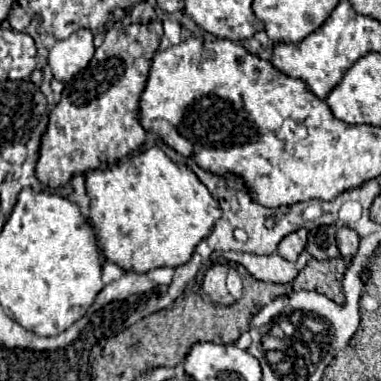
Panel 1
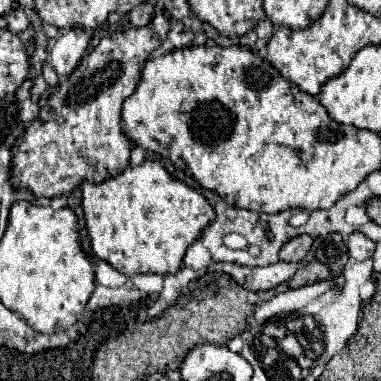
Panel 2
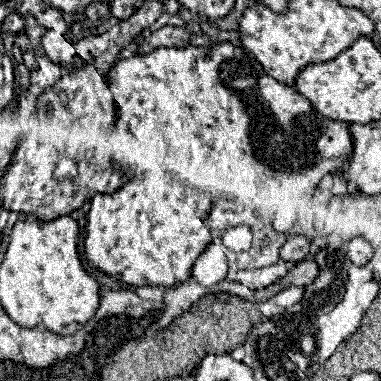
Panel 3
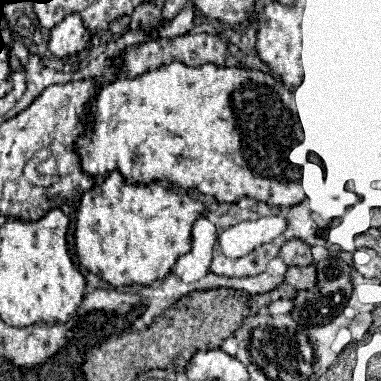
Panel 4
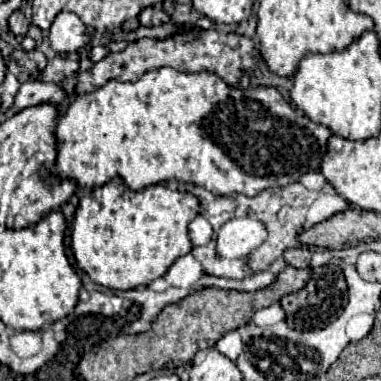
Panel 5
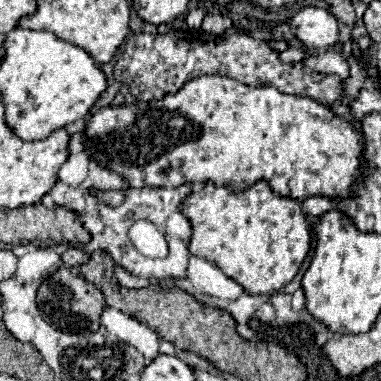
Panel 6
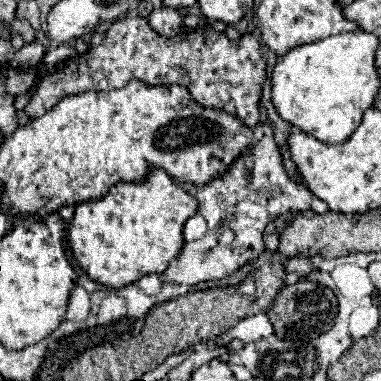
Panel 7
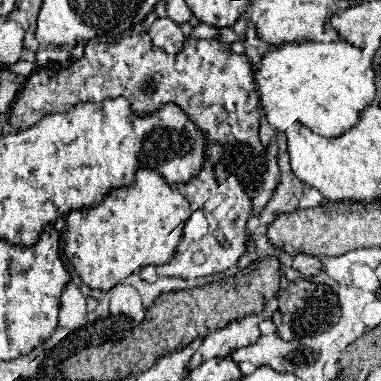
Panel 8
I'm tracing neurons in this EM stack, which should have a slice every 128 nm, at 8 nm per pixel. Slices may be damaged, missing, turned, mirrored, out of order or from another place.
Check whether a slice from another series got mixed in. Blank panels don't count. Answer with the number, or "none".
none

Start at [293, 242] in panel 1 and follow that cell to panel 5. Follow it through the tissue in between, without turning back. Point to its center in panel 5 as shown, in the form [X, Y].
[297, 257]

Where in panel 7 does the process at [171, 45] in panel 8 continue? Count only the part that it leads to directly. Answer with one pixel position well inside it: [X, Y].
[169, 24]

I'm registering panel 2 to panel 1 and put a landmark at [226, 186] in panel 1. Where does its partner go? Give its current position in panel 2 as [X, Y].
[224, 188]

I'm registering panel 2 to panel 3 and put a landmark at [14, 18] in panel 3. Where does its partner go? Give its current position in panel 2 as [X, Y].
[24, 20]

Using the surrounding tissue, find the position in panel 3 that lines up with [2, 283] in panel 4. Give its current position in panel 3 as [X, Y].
[9, 289]

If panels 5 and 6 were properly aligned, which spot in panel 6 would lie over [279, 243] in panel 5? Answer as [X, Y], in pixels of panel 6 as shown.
[96, 238]

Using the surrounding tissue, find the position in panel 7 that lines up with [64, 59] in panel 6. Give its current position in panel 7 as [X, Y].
[319, 61]

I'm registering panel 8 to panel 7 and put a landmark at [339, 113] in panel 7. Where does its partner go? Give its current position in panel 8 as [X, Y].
[346, 106]

